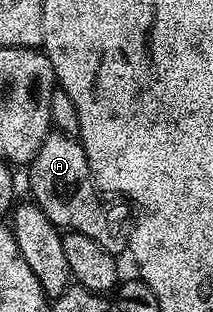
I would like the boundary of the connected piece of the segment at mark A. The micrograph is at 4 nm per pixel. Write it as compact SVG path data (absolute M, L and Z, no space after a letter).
M52 131L47 134L47 138L41 143L41 147L37 151L37 155L35 158L29 162L29 170L31 169L31 174L28 175L27 181L31 184L31 193L33 196L34 204L38 205L39 210L47 216L49 220L52 221L54 225L56 225L60 230L70 231L73 233L80 233L81 235L88 236L89 239L93 239L97 242L103 243L106 242L106 237L110 235L111 229L107 226L107 213L103 210L103 205L99 202L100 194L97 192L95 188L95 182L91 179L91 172L89 171L89 167L87 166L87 160L85 159L85 151L83 150L83 146L79 144L78 140L74 136L66 137L63 133L58 133L58 131Z

